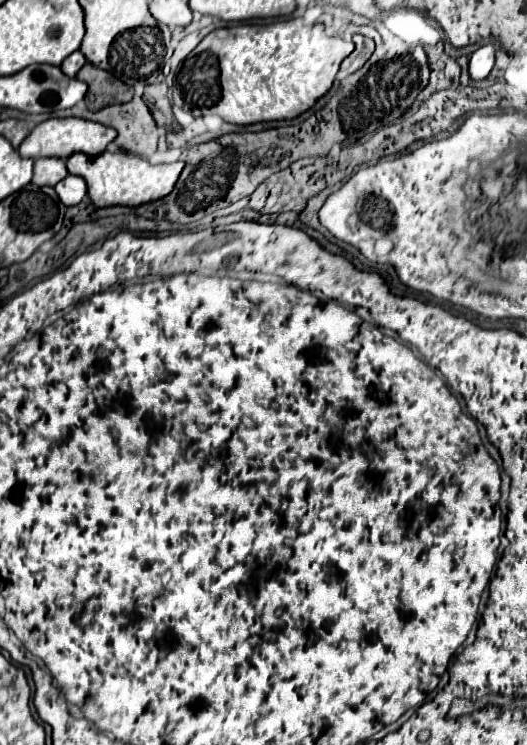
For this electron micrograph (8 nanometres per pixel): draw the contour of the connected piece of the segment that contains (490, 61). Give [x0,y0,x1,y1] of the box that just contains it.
[469,44,495,80]

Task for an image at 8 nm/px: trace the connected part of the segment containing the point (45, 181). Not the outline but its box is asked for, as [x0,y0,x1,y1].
[33,158,67,186]

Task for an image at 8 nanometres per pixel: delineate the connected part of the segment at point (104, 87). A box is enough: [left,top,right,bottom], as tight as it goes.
[77,64,133,110]

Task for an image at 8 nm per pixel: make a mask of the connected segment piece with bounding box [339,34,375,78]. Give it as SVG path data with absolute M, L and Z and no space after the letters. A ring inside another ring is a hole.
M355 34L355 36L353 36L353 42L355 42L355 50L343 60L343 64L341 64L341 68L339 68L339 78L357 72L357 70L369 60L369 56L373 54L373 48L375 48L373 40L365 38L365 36L361 36L361 34Z

